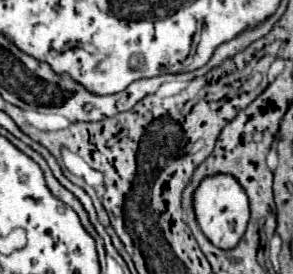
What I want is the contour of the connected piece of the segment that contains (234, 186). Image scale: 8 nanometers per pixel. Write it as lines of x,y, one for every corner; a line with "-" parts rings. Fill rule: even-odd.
230,174
206,176
200,182
200,186
194,192
194,212
196,212
196,220
202,228
202,232
206,234
206,238
222,250
230,250
240,242
240,238
246,232
248,218
250,218
248,196
246,196
244,188
240,186
240,182

